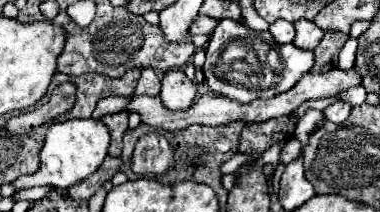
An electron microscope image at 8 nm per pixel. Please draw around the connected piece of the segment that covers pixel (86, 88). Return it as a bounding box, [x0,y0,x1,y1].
[63,69,141,119]

